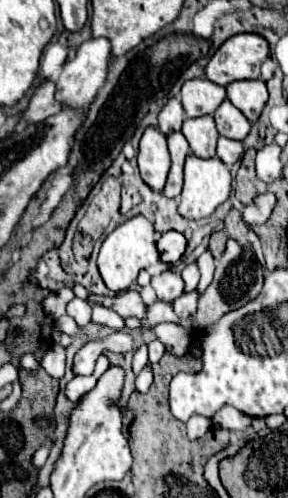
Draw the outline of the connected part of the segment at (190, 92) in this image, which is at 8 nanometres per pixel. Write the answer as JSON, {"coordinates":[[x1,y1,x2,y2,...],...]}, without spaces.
{"coordinates":[[207,78,187,80,181,88,181,102,187,116,213,114,225,98,227,98,225,86,213,84]]}

